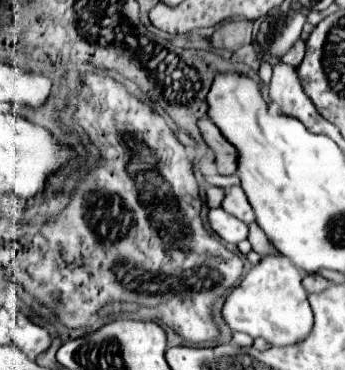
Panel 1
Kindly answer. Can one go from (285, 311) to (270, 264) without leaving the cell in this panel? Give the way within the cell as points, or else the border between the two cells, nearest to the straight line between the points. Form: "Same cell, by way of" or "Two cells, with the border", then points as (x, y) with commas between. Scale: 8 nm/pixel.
Same cell, by way of (272, 291)

